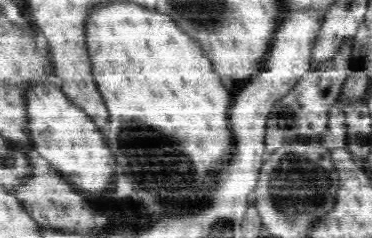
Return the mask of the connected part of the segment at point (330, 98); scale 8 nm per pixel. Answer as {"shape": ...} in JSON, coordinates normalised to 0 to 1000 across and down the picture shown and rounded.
{"shape":[[[954,147],[927,151],[901,210],[901,223],[868,252],[849,286],[839,286],[793,353],[793,366],[766,395],[755,424],[734,450],[723,508],[718,508],[718,567],[712,567],[712,634],[734,643],[761,601],[782,601],[782,584],[868,584],[884,550],[884,466],[903,450],[914,387],[914,357],[927,340],[944,282],[949,239],[949,181]]]}

